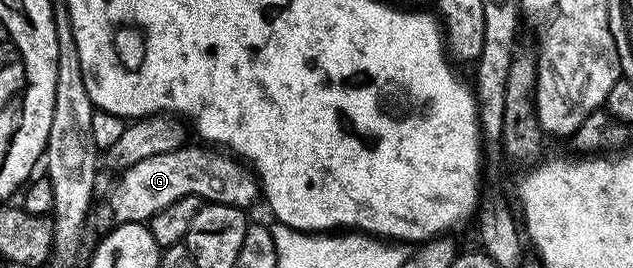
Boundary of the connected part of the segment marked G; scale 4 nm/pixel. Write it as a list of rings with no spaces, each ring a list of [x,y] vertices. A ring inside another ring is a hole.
[[[186,144],[180,146],[178,150],[163,152],[159,156],[147,156],[147,160],[139,160],[131,168],[120,171],[117,182],[117,191],[109,198],[109,210],[113,213],[113,222],[120,224],[122,222],[144,222],[148,223],[167,204],[175,204],[183,196],[195,196],[204,200],[206,203],[218,202],[228,206],[239,206],[249,208],[256,198],[259,198],[259,179],[252,169],[247,168],[244,161],[238,160],[234,155],[228,152],[222,152],[217,148],[210,148],[205,144]]]

